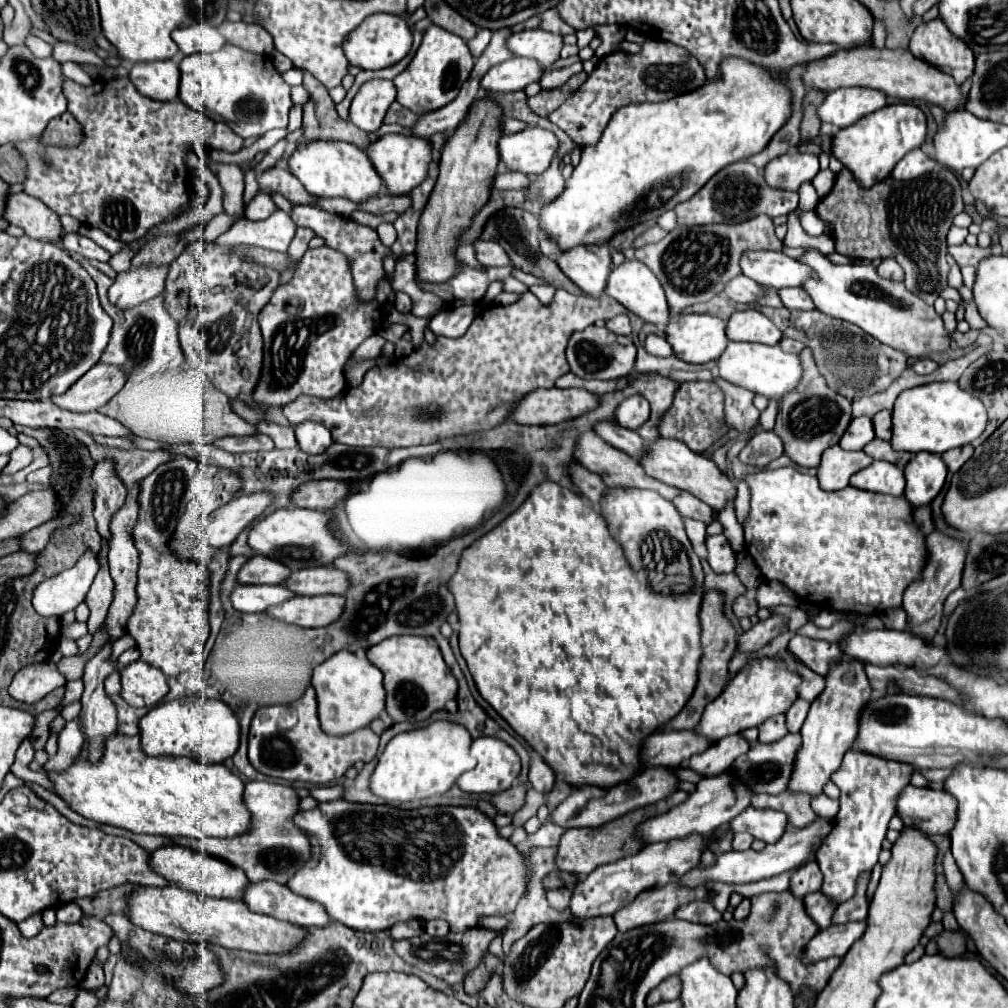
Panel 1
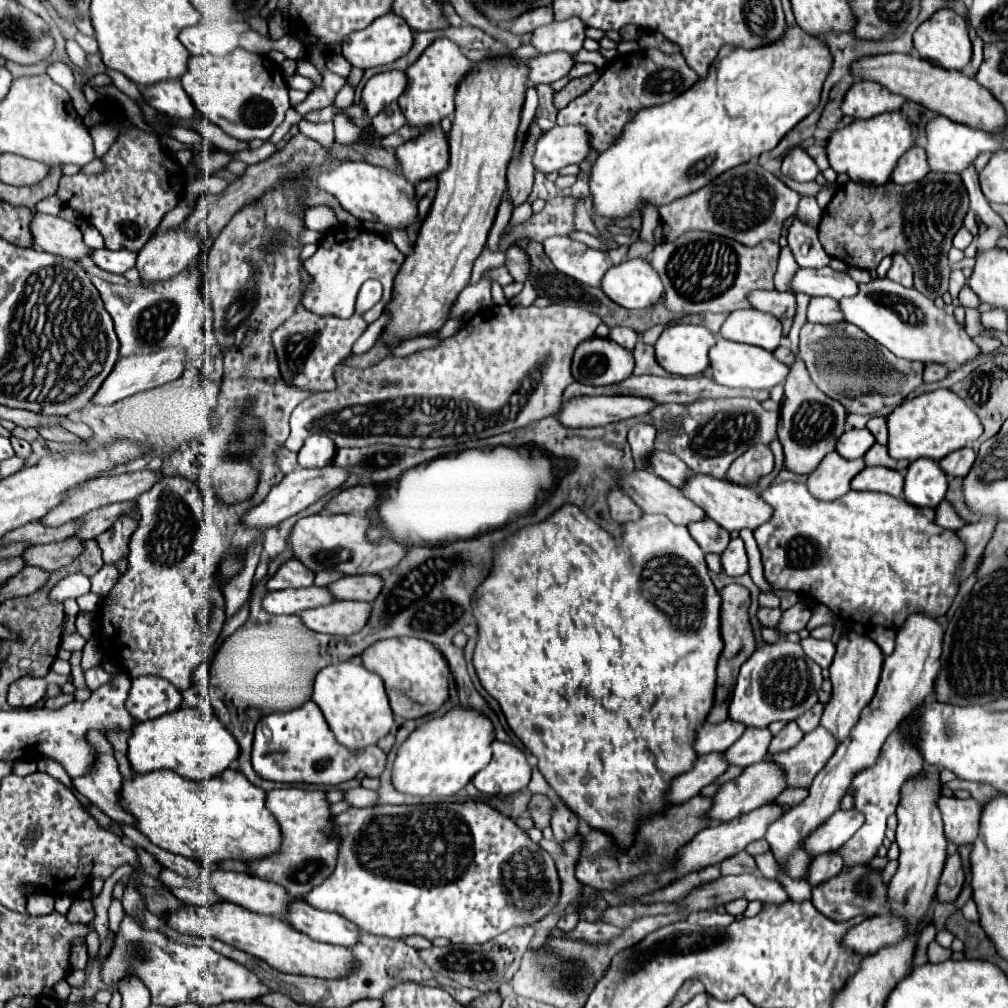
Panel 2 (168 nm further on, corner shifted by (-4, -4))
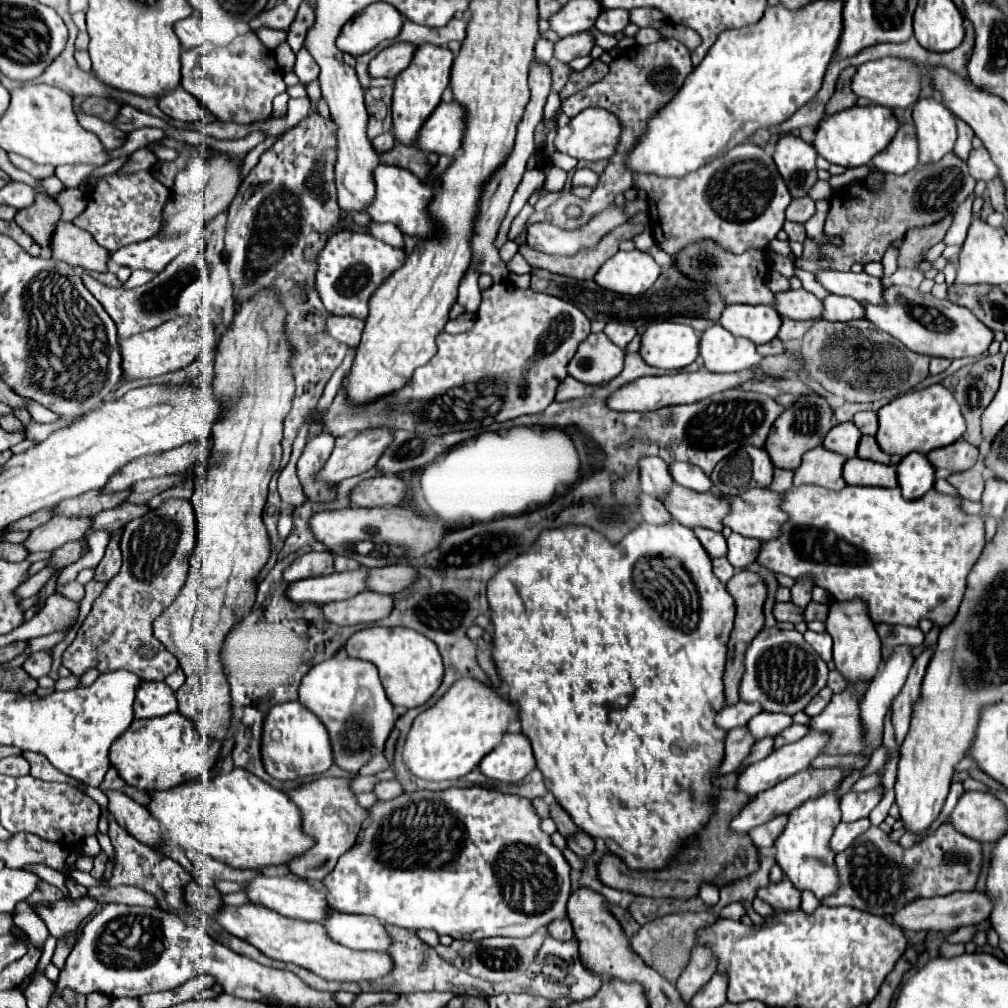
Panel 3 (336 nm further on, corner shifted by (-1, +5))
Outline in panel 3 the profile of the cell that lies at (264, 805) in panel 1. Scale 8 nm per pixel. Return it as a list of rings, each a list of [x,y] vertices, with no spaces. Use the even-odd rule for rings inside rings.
[[[320,778],[308,784],[300,784],[298,788],[292,788],[286,792],[288,798],[298,806],[302,814],[302,830],[306,836],[314,840],[314,846],[286,862],[290,872],[298,878],[306,880],[322,880],[338,862],[338,858],[354,846],[354,840],[360,832],[360,824],[366,818],[364,808],[356,808],[354,792],[350,790],[348,778]],[[356,814],[358,814],[358,826],[356,826]]]

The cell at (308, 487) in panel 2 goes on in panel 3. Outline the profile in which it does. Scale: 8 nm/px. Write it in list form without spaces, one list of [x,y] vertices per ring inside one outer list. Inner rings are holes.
[[[388,430],[360,432],[346,446],[334,448],[324,468],[316,472],[316,480],[338,484],[344,478],[370,470],[376,464],[378,456],[382,456],[382,452],[386,450],[386,444],[390,444],[390,436],[392,434]]]

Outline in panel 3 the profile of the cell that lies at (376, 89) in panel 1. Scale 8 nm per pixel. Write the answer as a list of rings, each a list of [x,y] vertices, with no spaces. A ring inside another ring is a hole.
[[[392,44],[384,48],[378,56],[370,60],[370,76],[372,78],[396,78],[406,66],[410,64],[416,48],[410,48],[410,44]]]

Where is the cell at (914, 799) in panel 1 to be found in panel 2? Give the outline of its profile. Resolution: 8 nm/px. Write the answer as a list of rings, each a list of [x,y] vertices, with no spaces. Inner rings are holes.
[[[941,797],[939,809],[943,813],[947,841],[955,845],[971,845],[977,837],[983,805],[975,799]]]

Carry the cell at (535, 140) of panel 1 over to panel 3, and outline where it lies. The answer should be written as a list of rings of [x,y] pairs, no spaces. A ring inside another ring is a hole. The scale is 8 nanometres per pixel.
[[[586,108],[566,126],[556,128],[554,148],[578,160],[608,160],[614,156],[614,140],[618,140],[618,120],[610,112],[602,112],[602,108]]]

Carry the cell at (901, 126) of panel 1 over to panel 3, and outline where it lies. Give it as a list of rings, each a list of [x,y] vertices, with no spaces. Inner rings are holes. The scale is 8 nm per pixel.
[[[876,104],[852,106],[834,116],[826,116],[820,122],[820,126],[816,130],[814,148],[830,164],[838,164],[844,168],[868,166],[874,156],[878,156],[880,152],[884,152],[888,148],[894,134],[898,132],[898,126],[900,124],[898,124],[896,116],[886,106],[876,106]]]

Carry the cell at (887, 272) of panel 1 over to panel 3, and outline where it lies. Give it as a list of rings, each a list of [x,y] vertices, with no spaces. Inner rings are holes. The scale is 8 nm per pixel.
[[[948,216],[946,220],[942,220],[942,224],[934,224],[934,228],[918,228],[914,232],[906,232],[904,242],[898,246],[898,268],[918,268],[918,264],[924,262],[924,254],[938,244],[946,230],[950,228],[952,218]]]

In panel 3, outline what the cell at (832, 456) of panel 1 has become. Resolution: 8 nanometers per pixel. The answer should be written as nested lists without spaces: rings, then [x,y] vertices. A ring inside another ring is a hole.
[[[824,446],[812,448],[802,458],[800,468],[794,472],[794,486],[818,484],[828,490],[842,490],[846,486],[842,478],[846,456],[832,452]]]

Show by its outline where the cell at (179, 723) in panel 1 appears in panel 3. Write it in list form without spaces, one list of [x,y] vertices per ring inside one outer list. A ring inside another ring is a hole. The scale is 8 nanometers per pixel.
[[[170,712],[160,718],[134,720],[130,728],[114,742],[114,748],[110,748],[110,762],[128,784],[144,792],[154,792],[168,790],[214,770],[220,760],[220,750],[220,740],[202,736],[190,718],[180,712]]]

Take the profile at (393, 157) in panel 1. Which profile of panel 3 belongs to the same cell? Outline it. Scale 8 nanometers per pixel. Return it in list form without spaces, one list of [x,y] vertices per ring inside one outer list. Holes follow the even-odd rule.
[[[440,102],[432,116],[424,122],[418,132],[416,148],[422,152],[434,152],[440,156],[454,156],[462,142],[462,112],[458,112],[458,104]]]

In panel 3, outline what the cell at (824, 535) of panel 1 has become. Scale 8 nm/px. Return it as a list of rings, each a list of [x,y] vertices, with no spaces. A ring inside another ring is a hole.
[[[804,484],[804,486],[792,486],[788,492],[784,492],[782,496],[782,506],[780,506],[786,514],[788,520],[782,524],[782,532],[780,536],[772,538],[772,540],[764,540],[760,542],[760,554],[756,558],[756,562],[764,568],[770,568],[772,572],[780,572],[786,574],[790,578],[802,578],[808,576],[814,580],[816,586],[828,590],[832,594],[834,600],[838,602],[850,602],[854,598],[860,598],[862,602],[866,602],[868,606],[868,614],[872,622],[886,622],[886,624],[902,624],[902,626],[918,626],[918,622],[922,618],[932,620],[934,624],[946,626],[952,618],[954,612],[958,610],[958,604],[964,596],[966,590],[966,576],[970,572],[970,568],[974,566],[974,562],[978,560],[982,548],[984,548],[984,520],[980,516],[966,516],[960,508],[958,508],[958,500],[954,500],[952,496],[942,496],[936,490],[926,492],[926,496],[918,498],[918,500],[904,500],[898,488],[876,488],[876,486],[846,486],[840,492],[834,490],[826,490],[822,486],[814,486],[814,484]]]

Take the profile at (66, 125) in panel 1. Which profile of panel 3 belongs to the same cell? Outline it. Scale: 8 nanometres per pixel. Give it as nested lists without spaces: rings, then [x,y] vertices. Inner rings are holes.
[[[38,192],[34,204],[20,208],[14,218],[42,248],[48,246],[56,222],[60,220],[60,206],[48,194]]]

